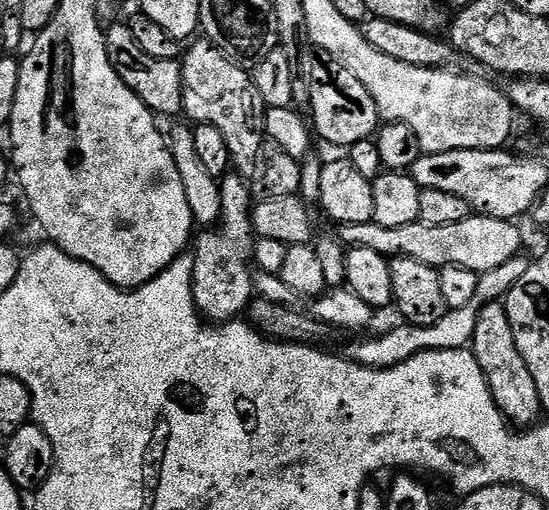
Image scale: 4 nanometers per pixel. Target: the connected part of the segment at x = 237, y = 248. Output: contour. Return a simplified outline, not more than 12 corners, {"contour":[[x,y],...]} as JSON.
{"contour":[[221,178],[222,216],[192,245],[194,305],[210,323],[256,293],[249,184]]}

